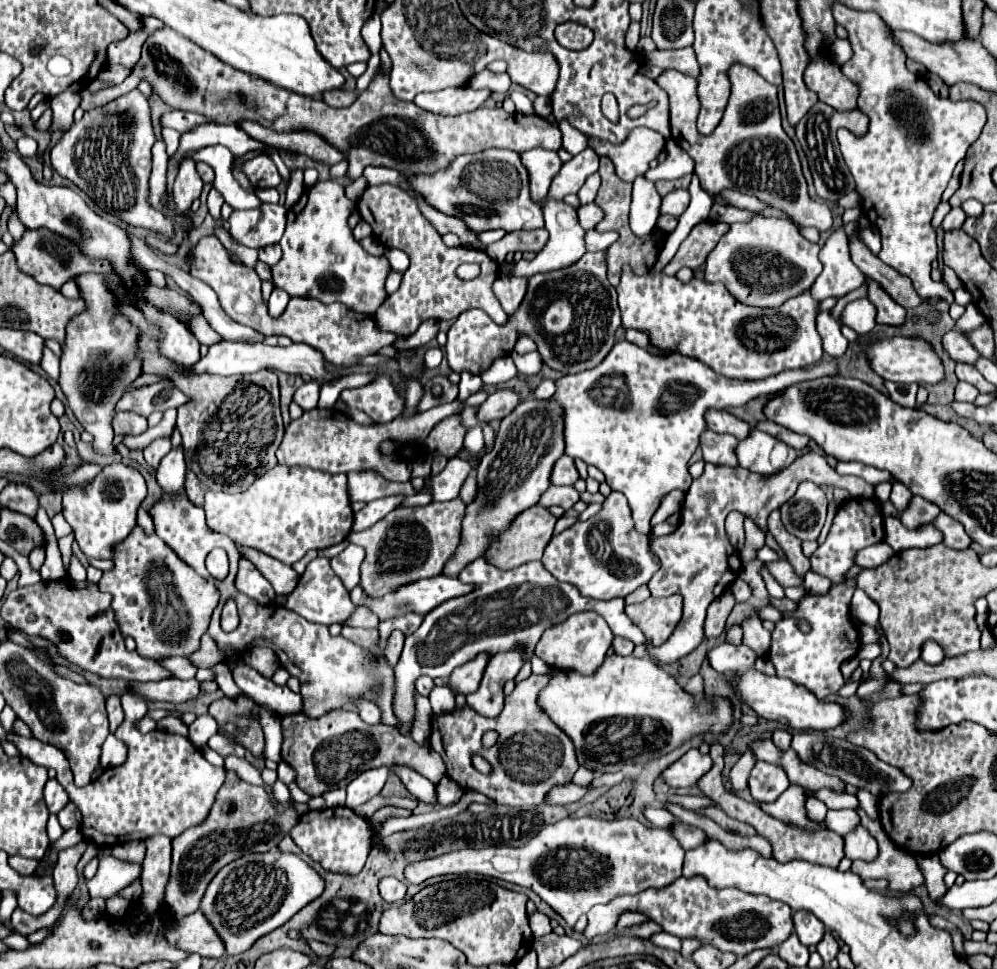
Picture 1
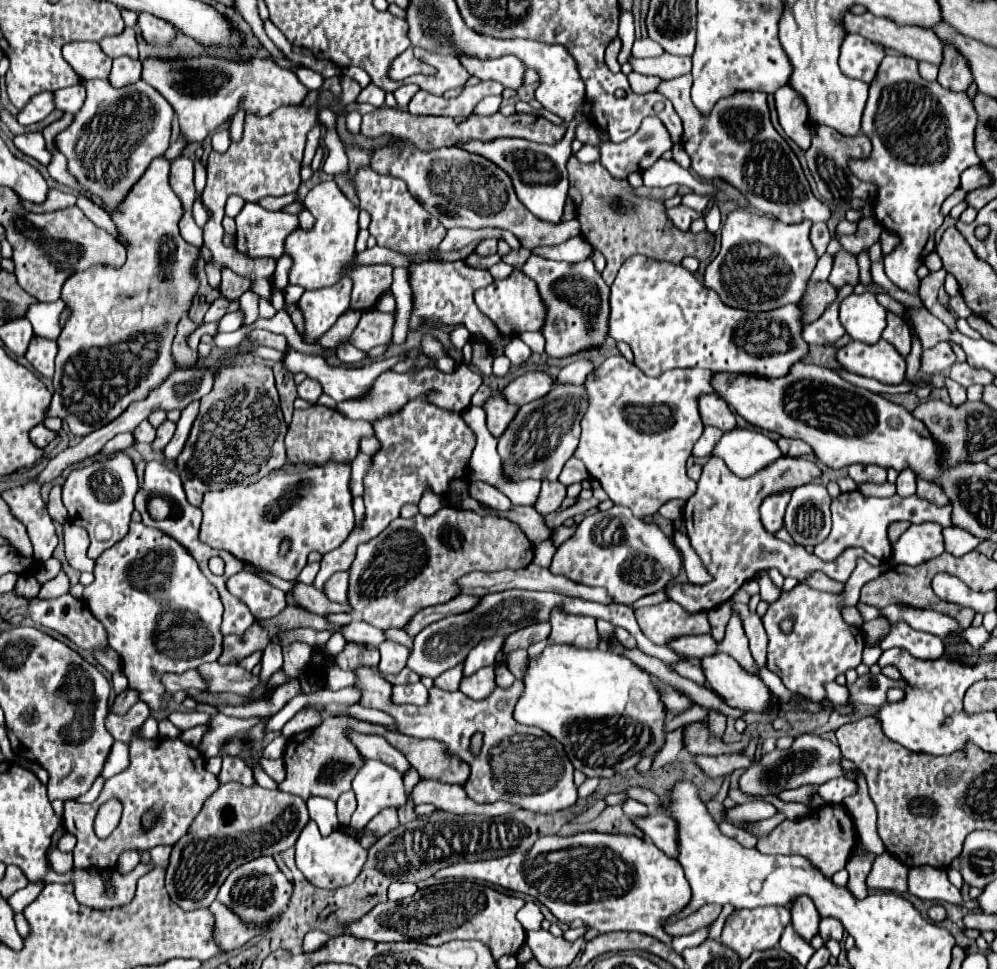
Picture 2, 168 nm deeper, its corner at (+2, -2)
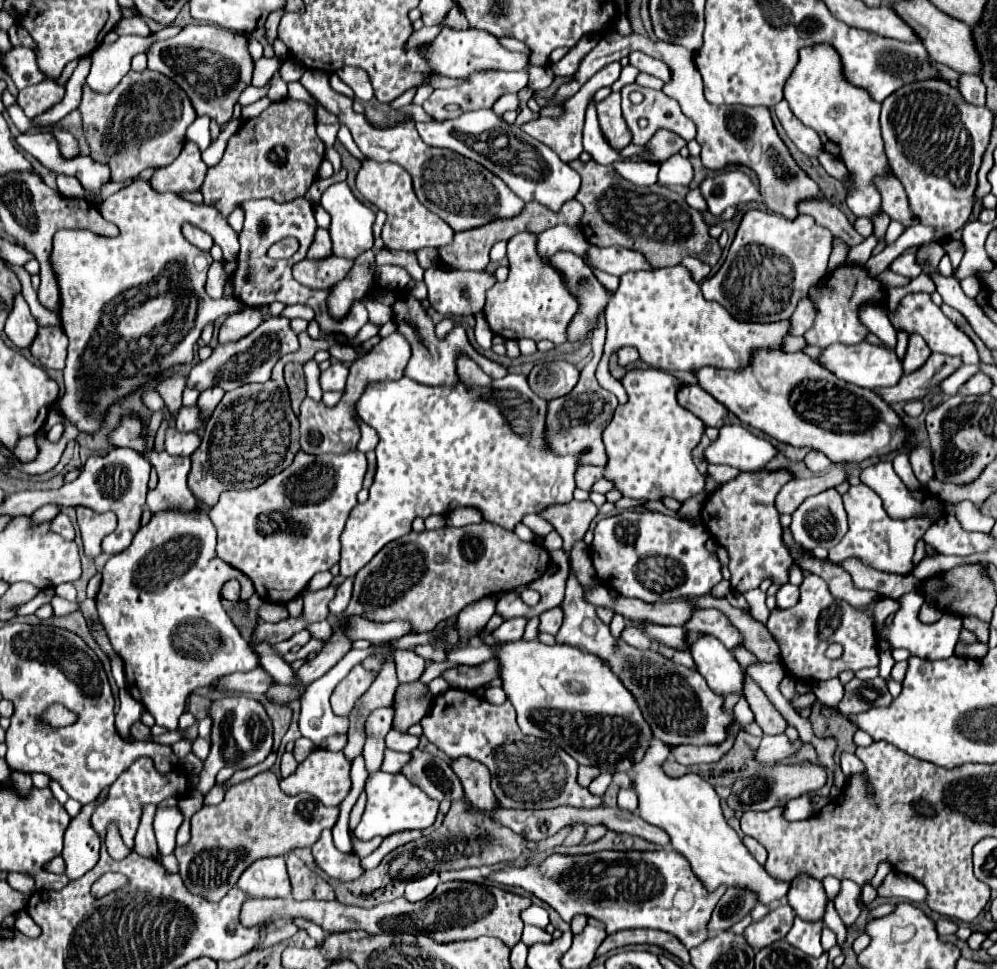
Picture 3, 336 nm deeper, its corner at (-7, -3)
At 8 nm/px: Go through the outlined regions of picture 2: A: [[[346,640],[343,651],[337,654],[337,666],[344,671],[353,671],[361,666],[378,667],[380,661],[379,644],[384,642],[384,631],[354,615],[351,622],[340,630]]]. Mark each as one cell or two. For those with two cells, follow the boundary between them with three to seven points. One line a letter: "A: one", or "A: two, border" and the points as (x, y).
A: two, border (346, 642), (364, 642), (377, 647)

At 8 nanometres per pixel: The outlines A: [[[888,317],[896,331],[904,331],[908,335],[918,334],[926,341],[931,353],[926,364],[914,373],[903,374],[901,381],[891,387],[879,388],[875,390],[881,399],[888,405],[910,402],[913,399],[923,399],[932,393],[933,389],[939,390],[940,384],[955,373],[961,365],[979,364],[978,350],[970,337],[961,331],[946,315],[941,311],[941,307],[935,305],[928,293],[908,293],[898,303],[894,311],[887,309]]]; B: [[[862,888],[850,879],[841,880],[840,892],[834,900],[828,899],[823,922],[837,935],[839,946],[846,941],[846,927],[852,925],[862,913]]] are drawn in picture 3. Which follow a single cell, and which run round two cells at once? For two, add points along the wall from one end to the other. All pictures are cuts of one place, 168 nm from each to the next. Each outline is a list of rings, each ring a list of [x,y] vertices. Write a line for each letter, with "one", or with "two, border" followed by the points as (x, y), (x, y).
A: two, border (933, 352), (956, 355), (963, 363)
B: two, border (833, 900), (835, 910), (846, 926)

